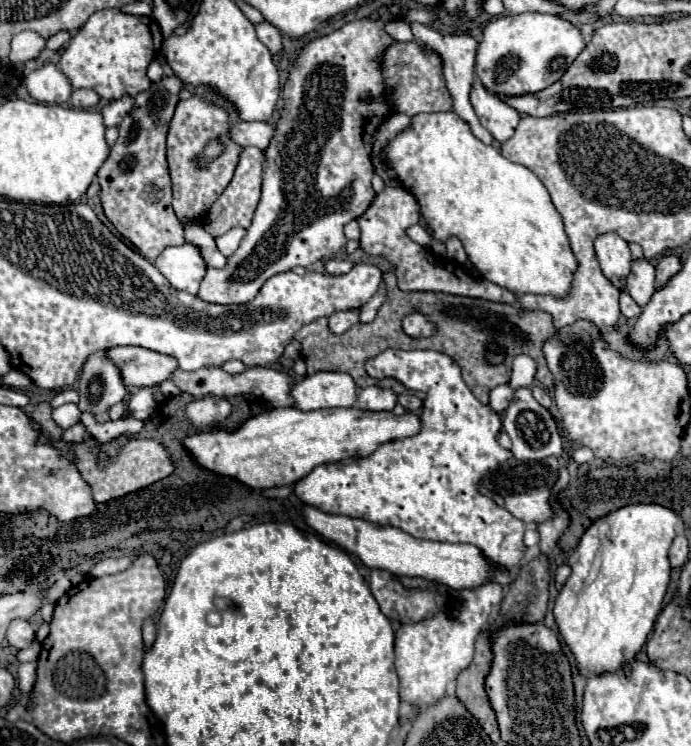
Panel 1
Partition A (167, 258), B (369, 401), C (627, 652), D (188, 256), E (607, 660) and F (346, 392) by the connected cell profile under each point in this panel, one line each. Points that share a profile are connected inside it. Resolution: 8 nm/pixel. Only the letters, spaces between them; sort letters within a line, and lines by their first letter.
A D
B
C E
F

